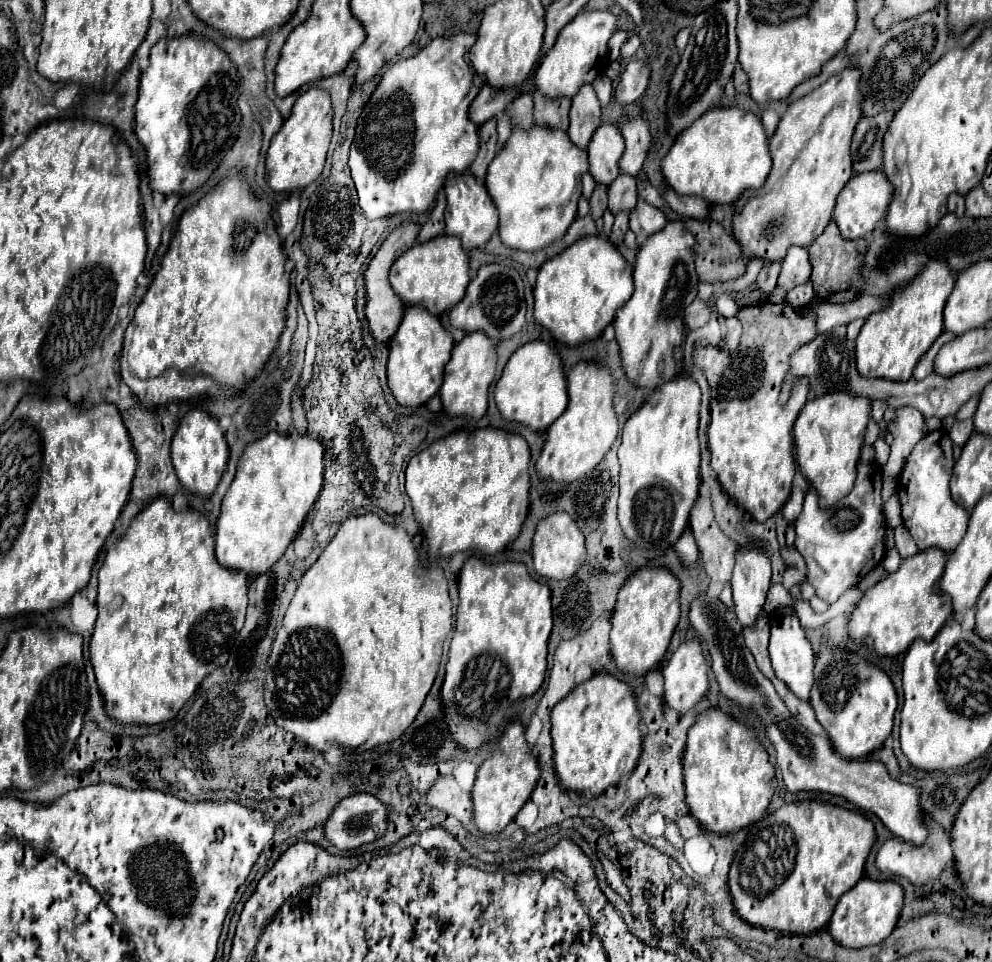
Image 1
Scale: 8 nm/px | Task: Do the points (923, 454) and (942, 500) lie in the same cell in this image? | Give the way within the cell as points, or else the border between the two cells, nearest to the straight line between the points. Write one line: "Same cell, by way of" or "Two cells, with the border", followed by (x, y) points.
Same cell, by way of (924, 479)

